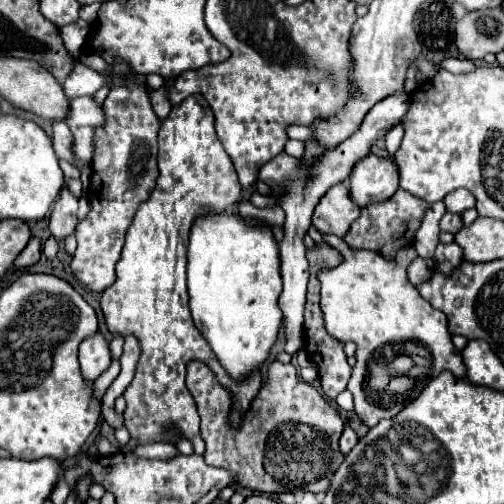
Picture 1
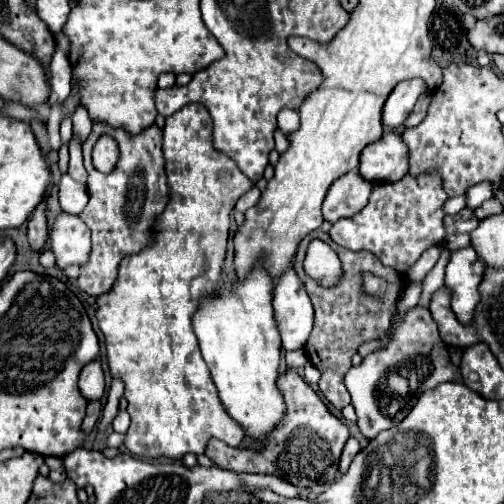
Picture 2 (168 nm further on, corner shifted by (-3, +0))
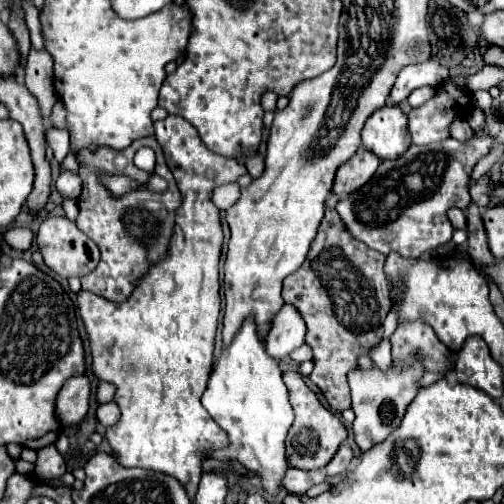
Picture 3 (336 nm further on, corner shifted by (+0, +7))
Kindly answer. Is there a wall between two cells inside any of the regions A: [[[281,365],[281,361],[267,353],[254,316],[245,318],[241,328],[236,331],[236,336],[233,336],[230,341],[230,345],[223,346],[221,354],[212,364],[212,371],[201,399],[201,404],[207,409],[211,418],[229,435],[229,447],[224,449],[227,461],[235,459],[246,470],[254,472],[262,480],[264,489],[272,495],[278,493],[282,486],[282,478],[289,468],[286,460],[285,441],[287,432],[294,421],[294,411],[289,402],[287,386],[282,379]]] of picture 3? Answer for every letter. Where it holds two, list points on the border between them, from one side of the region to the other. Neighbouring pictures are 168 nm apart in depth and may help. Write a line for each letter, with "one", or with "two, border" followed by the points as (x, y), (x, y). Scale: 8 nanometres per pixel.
A: one

